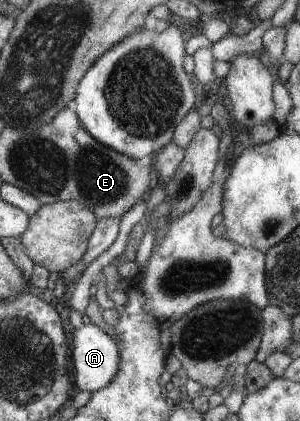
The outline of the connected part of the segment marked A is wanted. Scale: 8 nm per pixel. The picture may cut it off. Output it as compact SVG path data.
M91 324L75 328L70 336L70 344L72 348L69 353L72 358L72 370L74 370L71 375L72 385L75 385L79 391L86 390L90 393L104 388L120 368L120 352L118 352L117 342L100 328Z

